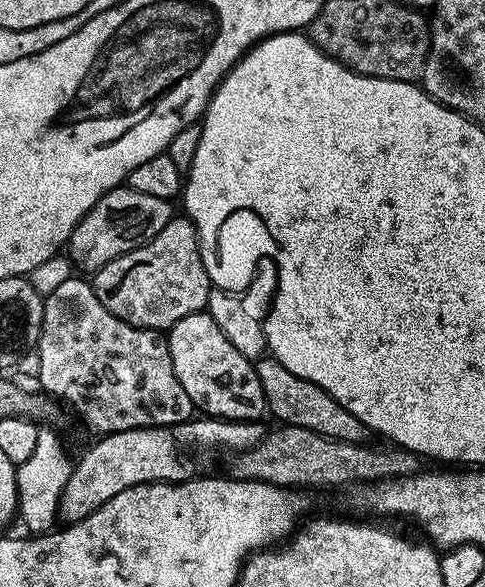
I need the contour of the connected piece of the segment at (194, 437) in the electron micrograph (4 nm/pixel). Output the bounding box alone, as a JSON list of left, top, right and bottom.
[58,416,267,523]

